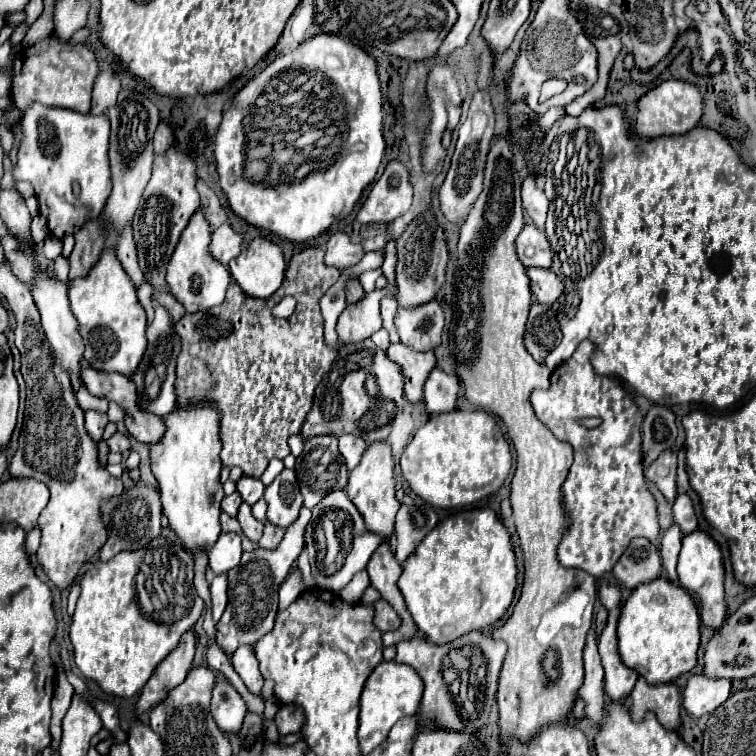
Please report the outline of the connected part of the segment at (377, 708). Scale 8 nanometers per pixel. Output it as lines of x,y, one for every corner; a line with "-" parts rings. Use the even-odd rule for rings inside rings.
382,661
366,679
362,697
360,697
360,712
358,715
358,741
362,753
370,753
374,747
378,747
390,727
404,715
414,715
420,705
422,695
422,679
412,671
408,665
400,665
396,661

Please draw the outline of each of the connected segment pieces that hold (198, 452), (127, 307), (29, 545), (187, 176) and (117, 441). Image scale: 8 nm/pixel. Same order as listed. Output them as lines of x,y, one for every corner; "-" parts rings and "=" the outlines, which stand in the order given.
208,403
194,409
174,409
164,417
166,435
158,445
150,445
152,473
160,483
162,513
170,521
170,529
178,535
184,549
194,555
198,549
208,551
220,537
220,501
224,499
220,483
220,439
218,415
=
104,251
88,279
76,279
68,285
70,309
78,321
78,333
84,341
84,359
90,367
106,373
132,377
146,351
146,313
136,297
136,287
120,267
114,251
=
34,527
28,535
26,535
26,553
28,555
34,555
38,551
38,545
40,545
40,529
=
170,147
168,153
156,155
152,177
144,189
140,207
136,209
132,221
132,233
138,251
138,265
144,273
144,279
154,289
166,287
166,265
174,253
174,247
188,225
194,211
200,207
200,195
196,191
196,165
190,157
180,153
176,147
=
116,431
116,433
114,433
110,439
108,439
108,447
110,447
110,451
112,451
112,453
114,453
114,451
118,451
118,453
128,451
128,447
130,447
128,435
124,435
124,433

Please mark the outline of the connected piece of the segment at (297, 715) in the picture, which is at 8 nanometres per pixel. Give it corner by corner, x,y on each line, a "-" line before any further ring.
284,705
276,713
274,721
278,725
278,733
280,735
298,733
298,731
302,731
302,725
304,725
304,713
296,705

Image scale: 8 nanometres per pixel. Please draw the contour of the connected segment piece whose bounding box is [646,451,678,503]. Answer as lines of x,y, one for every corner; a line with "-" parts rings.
666,451
666,455
660,455
660,459
656,459
656,463
646,469
646,477
656,483
656,487
666,495
670,503
676,497
676,467
676,455

